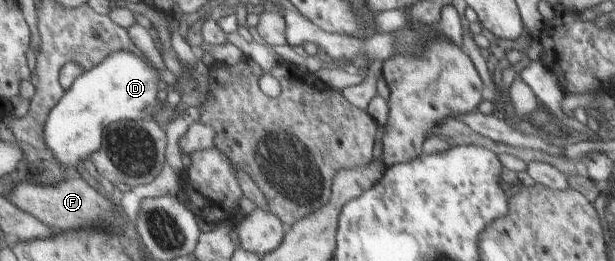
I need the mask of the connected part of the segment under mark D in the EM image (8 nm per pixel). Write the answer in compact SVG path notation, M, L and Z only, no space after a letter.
M119 49L107 55L93 70L81 75L54 108L45 127L45 143L55 159L61 165L75 168L101 149L105 131L113 123L150 119L157 114L157 83L161 81L158 77L161 70L147 53Z

